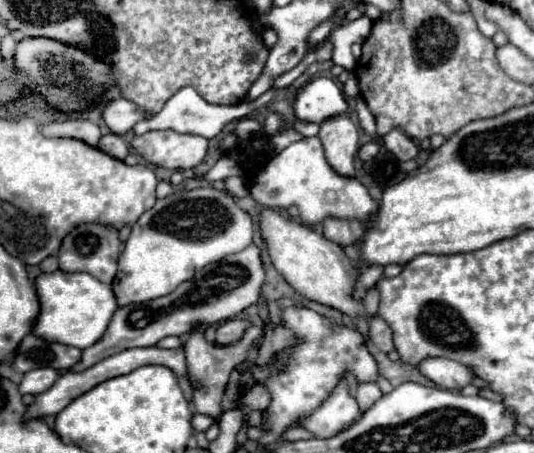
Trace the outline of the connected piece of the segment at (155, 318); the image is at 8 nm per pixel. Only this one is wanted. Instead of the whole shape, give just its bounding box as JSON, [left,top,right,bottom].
[70,244,264,372]

